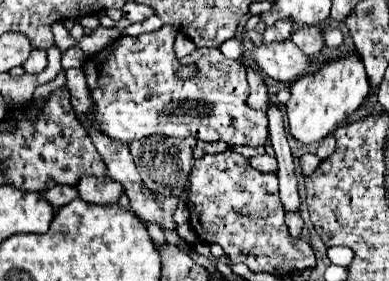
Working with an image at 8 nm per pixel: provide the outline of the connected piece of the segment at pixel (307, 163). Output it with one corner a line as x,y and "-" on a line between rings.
305,153
305,155
299,157
299,165
301,165
301,173
303,173
303,175
313,175
313,171
315,171
315,167
317,167
319,163
321,163
319,157
313,155
313,153

